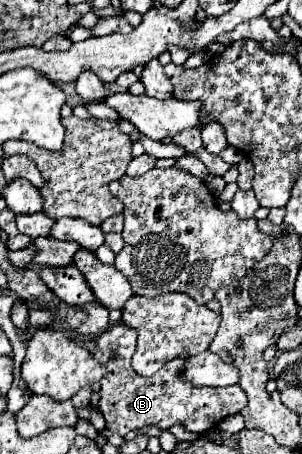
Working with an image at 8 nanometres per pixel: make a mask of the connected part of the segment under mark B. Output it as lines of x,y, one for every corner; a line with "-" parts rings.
116,323
110,331
102,333
96,339
96,351
94,351
94,359
106,367
106,377
102,383
102,393
100,393
100,411
106,419
106,429
112,433
118,433
120,437
124,437
126,433
134,431
134,429
142,429
146,425
154,425
158,429
170,429
174,423
180,423
184,429
194,431
194,433
206,433
210,429
214,429
224,417
240,413
242,407
246,405
246,395
238,385
232,387
194,387
186,381
180,379
180,365
184,363
182,359
174,359
168,365
164,365
164,369
160,369
158,373
154,373
152,377
140,377
132,367
130,367
130,359
134,355
136,349
136,331
130,329
124,323

